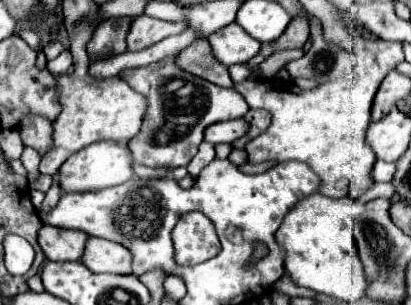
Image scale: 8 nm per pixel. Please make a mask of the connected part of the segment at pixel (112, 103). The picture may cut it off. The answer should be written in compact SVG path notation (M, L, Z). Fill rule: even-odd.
M89 22L77 24L73 36L69 36L69 50L73 54L73 72L59 74L55 76L57 84L57 94L59 94L59 104L61 104L61 114L53 122L53 146L41 156L39 162L39 172L41 174L51 174L57 176L59 166L75 152L81 148L101 142L101 140L131 140L139 128L141 128L141 116L145 114L147 100L139 92L135 92L125 80L119 76L109 78L109 80L93 80L88 75L89 64L84 59L87 56L87 42L93 36L95 26L89 26Z

